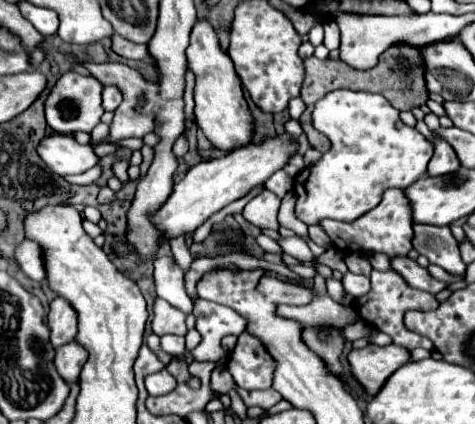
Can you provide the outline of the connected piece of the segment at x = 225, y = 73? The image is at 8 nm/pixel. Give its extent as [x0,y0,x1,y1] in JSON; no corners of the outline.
[187,21,255,151]

